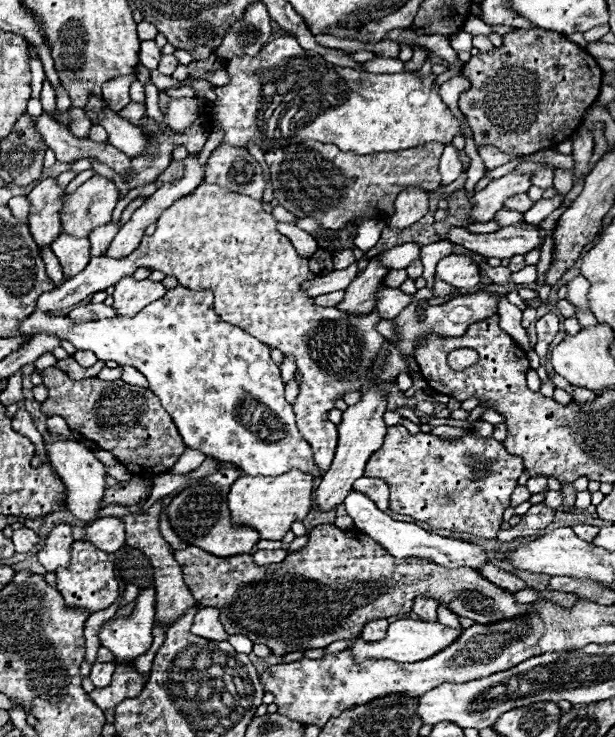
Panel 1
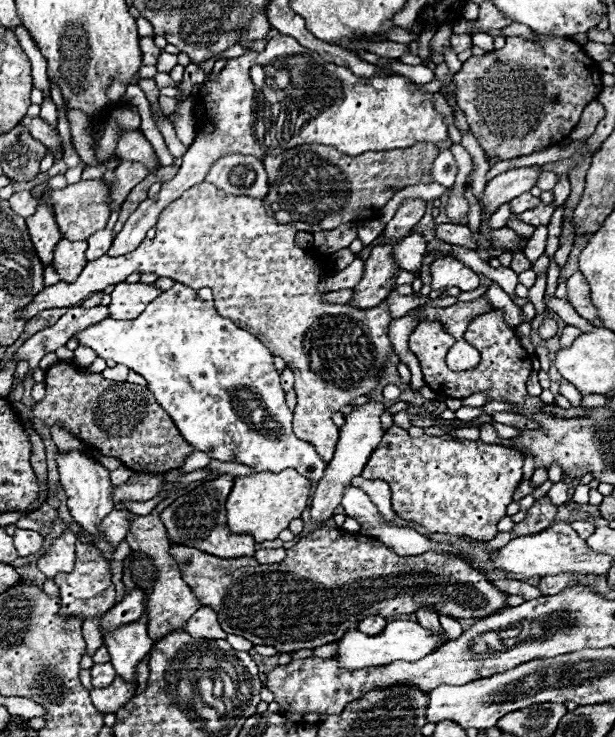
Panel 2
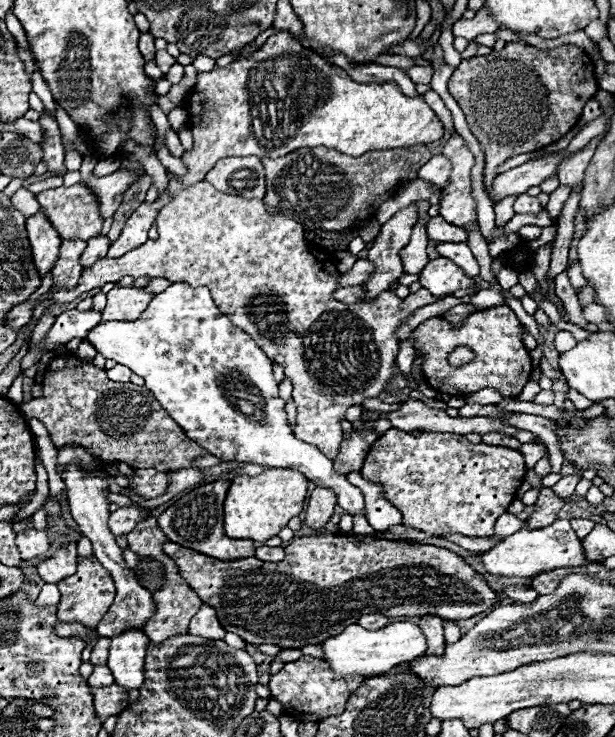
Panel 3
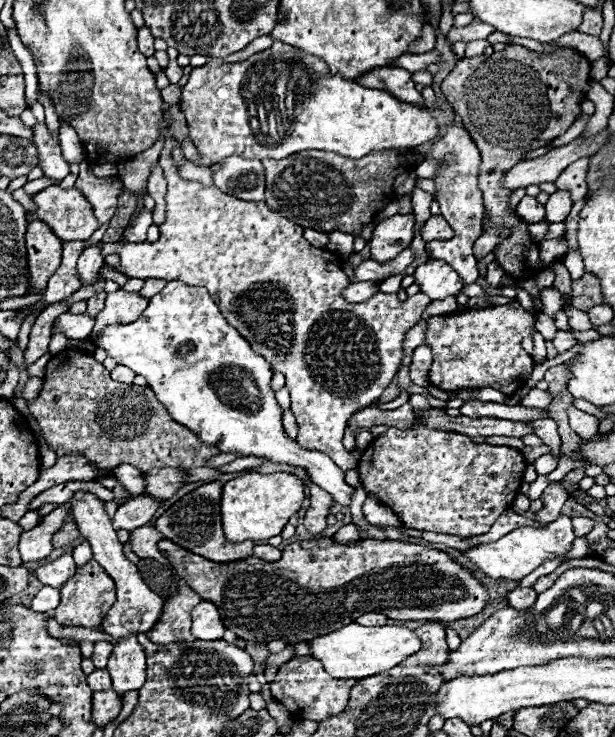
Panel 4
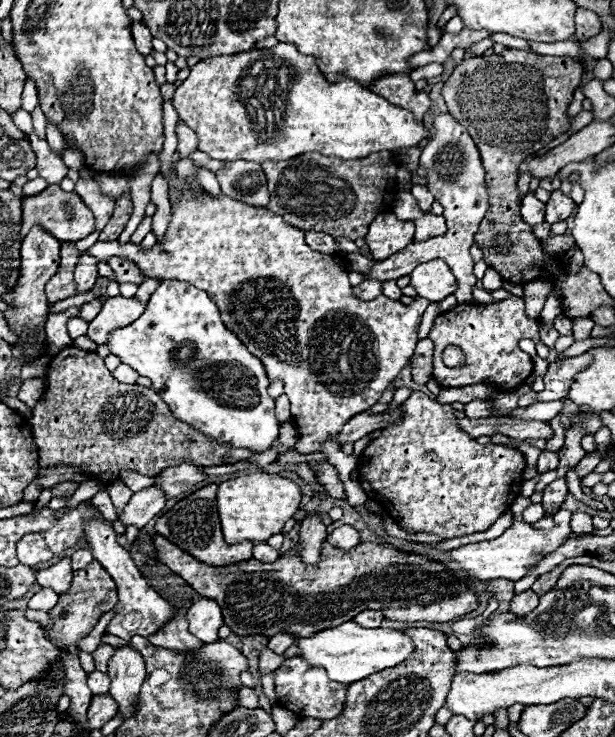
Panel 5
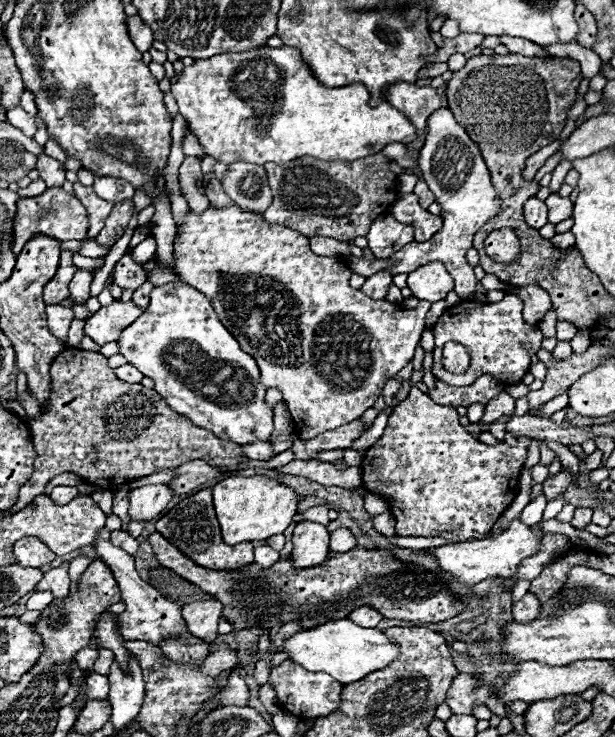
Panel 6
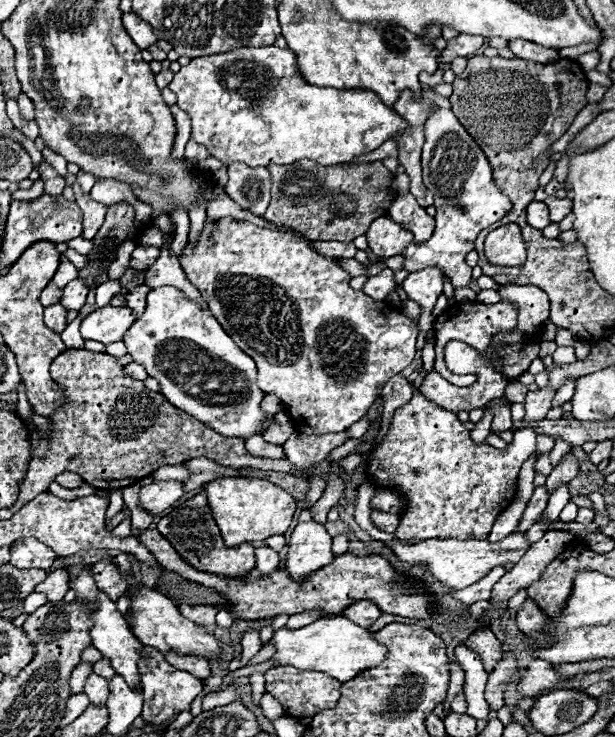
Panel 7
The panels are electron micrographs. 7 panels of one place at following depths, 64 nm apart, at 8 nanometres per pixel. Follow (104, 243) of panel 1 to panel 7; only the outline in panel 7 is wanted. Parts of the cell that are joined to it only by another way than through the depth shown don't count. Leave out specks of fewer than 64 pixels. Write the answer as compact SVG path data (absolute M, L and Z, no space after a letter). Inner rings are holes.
M76 278L72 280L72 284L64 288L64 296L60 304L64 304L66 310L80 310L86 304L86 296L88 296L88 286L84 284L84 280Z

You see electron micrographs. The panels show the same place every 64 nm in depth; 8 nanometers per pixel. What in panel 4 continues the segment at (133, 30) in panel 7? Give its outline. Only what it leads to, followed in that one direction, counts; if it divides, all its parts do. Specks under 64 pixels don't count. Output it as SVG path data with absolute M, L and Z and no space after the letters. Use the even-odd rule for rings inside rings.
M138 28L138 48L144 56L154 54L154 36L150 34L148 28Z

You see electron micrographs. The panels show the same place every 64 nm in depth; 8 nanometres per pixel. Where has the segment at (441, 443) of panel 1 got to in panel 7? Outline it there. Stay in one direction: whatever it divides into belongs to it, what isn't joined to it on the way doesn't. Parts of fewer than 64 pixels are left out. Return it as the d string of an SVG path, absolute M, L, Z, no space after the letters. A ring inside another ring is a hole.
M418 388L414 396L394 412L390 428L382 438L380 446L368 456L366 474L374 488L388 488L404 496L404 512L396 528L396 538L422 542L428 538L456 538L456 540L484 540L488 538L494 520L516 496L516 480L524 460L536 450L536 434L530 426L516 430L512 444L498 450L488 444L474 444L470 431L462 426L454 412L438 408L426 400Z

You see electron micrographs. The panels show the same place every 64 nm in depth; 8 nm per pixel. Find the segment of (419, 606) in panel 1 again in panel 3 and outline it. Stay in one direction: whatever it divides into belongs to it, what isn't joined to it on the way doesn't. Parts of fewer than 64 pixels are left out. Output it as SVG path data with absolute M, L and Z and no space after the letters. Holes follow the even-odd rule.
M422 616L420 618L420 624L418 624L422 630L424 630L424 636L428 638L428 650L426 654L442 654L444 652L444 630L442 630L442 618L438 616Z

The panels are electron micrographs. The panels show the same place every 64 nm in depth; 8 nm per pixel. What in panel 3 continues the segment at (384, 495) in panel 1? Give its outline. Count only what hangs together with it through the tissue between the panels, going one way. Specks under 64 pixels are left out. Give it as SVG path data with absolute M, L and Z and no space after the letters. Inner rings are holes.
M352 472L350 476L346 476L350 484L358 486L364 492L364 500L366 500L366 518L368 522L374 526L374 530L382 532L388 530L394 524L402 524L402 516L396 508L392 508L392 504L388 504L384 490L380 488L380 484L376 482L368 482L360 476L360 472Z

